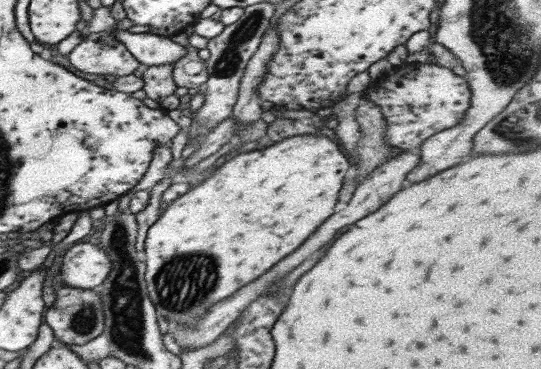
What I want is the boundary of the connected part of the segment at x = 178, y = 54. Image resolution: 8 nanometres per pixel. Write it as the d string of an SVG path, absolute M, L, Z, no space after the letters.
M116 31L116 38L124 43L129 53L136 57L146 68L174 64L186 56L186 47L170 39L170 37L147 33L131 33Z

